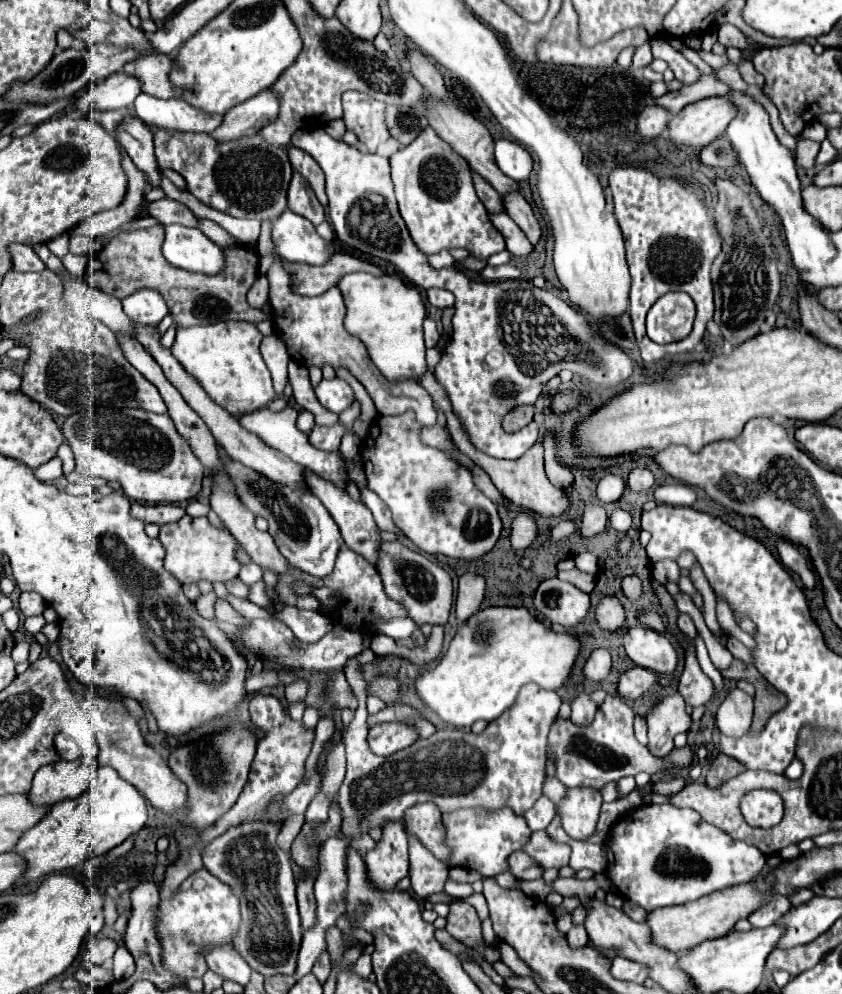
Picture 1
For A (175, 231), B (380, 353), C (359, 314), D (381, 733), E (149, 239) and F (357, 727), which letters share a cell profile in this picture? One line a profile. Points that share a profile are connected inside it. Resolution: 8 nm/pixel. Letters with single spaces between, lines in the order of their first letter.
A
B C
D
E
F

